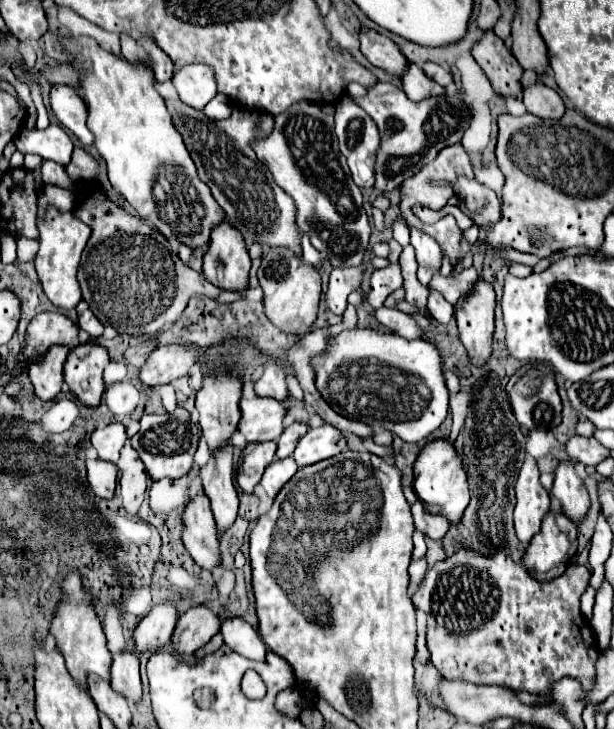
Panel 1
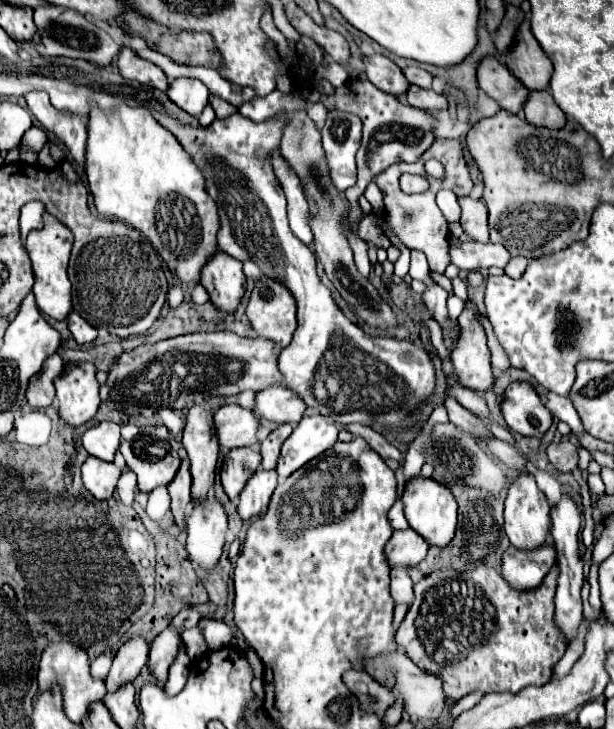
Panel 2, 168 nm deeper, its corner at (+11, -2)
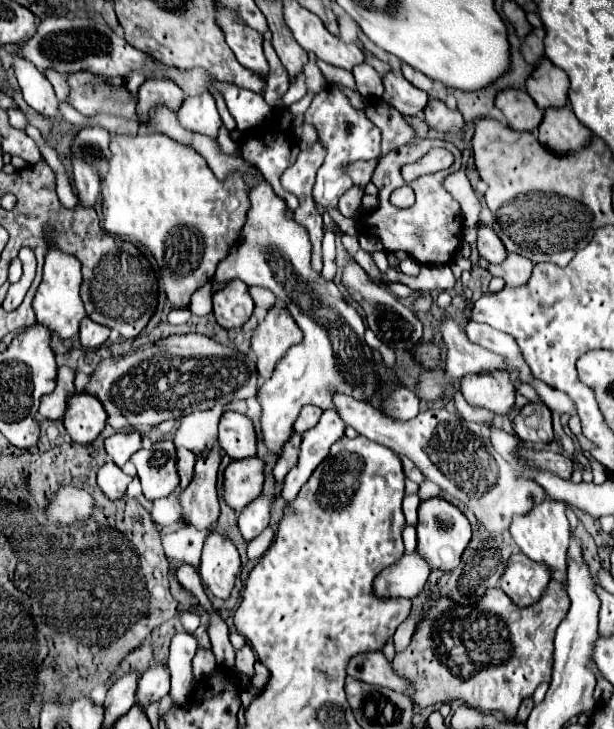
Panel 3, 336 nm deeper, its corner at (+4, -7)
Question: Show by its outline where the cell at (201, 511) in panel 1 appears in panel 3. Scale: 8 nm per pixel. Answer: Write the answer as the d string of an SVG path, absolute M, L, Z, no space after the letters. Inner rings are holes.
M185 447L177 449L177 473L181 477L181 489L185 489L191 479L193 479L193 467L195 467L195 455L191 451L187 451Z

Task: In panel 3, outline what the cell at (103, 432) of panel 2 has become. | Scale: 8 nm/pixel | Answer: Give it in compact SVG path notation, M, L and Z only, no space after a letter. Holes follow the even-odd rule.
M137 431L115 433L105 439L105 451L117 467L123 467L129 461L129 457L139 449L141 449L141 435Z

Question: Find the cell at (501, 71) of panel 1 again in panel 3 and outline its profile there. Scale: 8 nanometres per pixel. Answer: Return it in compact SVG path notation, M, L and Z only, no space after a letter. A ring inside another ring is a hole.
M503 89L495 97L495 105L507 117L507 123L519 131L533 131L539 127L543 113L535 101L521 89Z

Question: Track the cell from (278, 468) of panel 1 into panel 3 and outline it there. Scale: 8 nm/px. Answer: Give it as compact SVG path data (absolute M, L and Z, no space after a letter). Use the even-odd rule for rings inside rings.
M259 495L239 513L239 531L245 541L255 539L269 525L269 495Z

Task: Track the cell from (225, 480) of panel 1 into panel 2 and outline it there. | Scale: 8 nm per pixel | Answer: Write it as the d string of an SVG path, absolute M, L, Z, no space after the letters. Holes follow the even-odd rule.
M210 492L206 500L194 506L188 520L188 560L204 570L216 568L226 544L228 520L222 504Z

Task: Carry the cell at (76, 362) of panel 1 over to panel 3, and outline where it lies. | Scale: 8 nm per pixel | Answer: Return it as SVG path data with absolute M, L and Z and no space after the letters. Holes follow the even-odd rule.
M79 391L67 399L63 423L75 443L81 445L91 443L105 427L105 421L107 421L107 413L95 395L87 391Z

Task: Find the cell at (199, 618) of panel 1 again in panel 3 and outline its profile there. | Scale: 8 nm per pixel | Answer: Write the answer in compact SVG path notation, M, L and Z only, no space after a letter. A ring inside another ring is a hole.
M157 663L149 667L141 677L139 677L139 689L137 689L137 699L141 707L147 707L151 701L161 701L169 693L169 679L171 673L167 665Z

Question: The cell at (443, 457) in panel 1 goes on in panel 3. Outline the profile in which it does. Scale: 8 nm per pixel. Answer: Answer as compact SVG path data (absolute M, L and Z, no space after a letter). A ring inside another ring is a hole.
M431 497L421 501L419 523L417 523L417 553L421 553L421 557L429 561L433 569L443 569L443 571L455 569L469 541L471 541L471 525L455 505L447 503L441 497Z

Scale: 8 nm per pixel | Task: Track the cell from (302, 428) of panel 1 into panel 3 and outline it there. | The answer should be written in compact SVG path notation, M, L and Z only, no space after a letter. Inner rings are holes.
M293 433L287 443L283 445L279 457L277 457L277 463L273 467L273 475L277 481L283 481L285 475L293 469L293 465L297 463L297 453L299 453L299 443L301 443L301 435L299 433Z

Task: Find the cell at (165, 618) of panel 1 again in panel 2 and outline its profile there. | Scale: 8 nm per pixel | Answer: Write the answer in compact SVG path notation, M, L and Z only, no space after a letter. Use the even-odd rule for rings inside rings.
M136 636L128 640L118 654L114 656L110 674L106 676L106 690L114 692L114 688L120 688L128 682L134 682L134 678L140 674L142 666L148 660L148 644L144 638Z

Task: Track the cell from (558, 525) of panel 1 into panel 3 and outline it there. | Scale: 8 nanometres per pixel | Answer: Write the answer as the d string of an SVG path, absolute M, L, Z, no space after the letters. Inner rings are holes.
M517 553L509 557L499 585L515 601L515 605L527 607L541 599L549 581L551 571L545 563L533 563L523 553Z

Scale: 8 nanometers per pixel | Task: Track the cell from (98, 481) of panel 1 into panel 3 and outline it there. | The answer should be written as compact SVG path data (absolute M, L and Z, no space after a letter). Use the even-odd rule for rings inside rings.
M107 461L99 471L97 471L97 485L101 491L111 499L121 499L125 495L127 485L131 483L131 477L125 475L113 461Z

